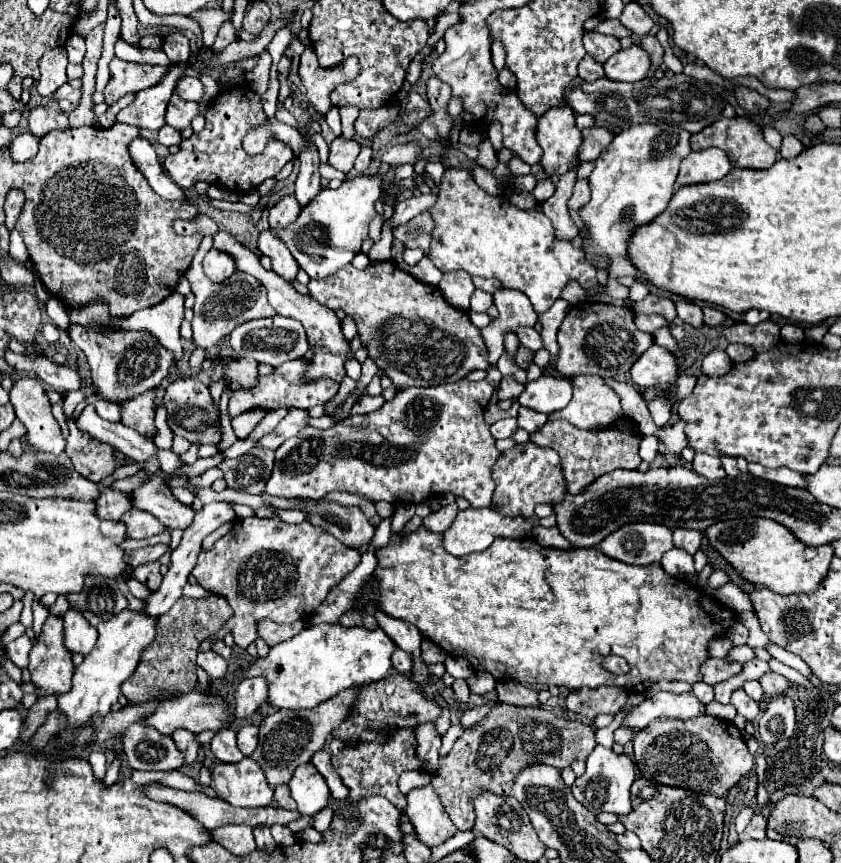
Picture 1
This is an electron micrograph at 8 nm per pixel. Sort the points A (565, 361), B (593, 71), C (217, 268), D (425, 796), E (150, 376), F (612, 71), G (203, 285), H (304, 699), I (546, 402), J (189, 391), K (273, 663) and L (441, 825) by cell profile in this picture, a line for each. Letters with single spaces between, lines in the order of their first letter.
A
B
C
D L
E
F
G
H K
I
J

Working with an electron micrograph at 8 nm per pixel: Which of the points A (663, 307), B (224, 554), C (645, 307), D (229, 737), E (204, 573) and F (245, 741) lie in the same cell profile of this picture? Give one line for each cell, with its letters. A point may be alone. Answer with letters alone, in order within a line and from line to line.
A C
B E
D
F

